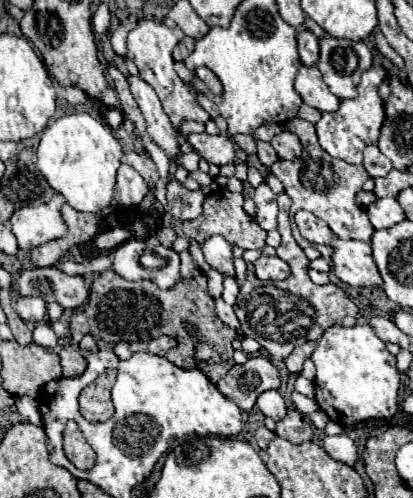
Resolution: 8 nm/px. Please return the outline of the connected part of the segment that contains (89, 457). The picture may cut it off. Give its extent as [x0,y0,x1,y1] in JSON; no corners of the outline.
[64,424,96,470]

